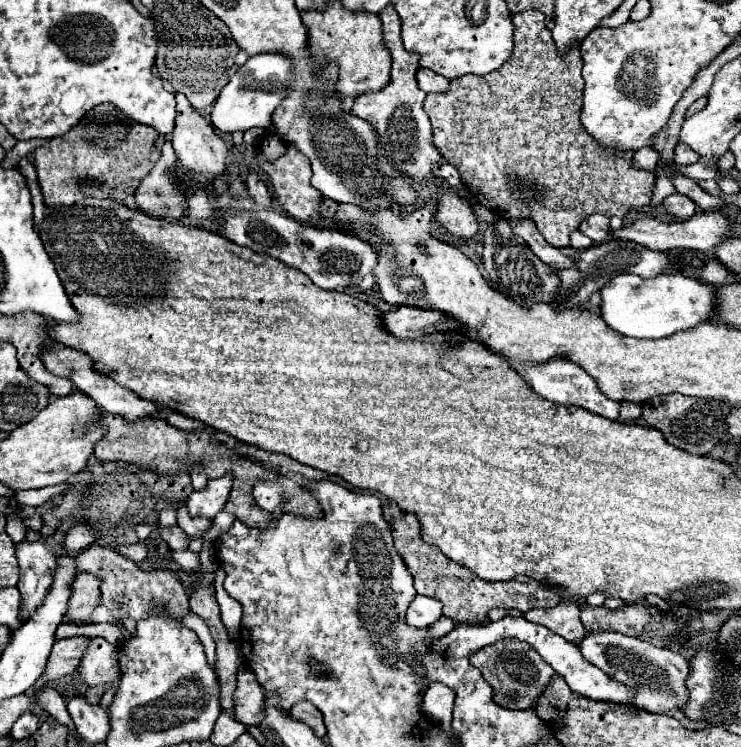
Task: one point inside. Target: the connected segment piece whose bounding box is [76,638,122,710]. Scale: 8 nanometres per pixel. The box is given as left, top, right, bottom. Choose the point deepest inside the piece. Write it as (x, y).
(99, 667)

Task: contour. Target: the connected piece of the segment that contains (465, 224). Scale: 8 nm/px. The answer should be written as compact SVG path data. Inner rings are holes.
M442 188L438 200L440 206L436 212L436 220L446 228L448 234L464 242L478 234L478 220L472 212L472 206L468 206L468 202L462 200L452 188Z

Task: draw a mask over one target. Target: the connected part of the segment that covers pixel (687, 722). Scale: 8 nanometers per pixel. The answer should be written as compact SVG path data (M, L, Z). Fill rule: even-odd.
M670 710L670 712L666 712L666 714L668 714L668 716L674 716L674 718L676 718L676 720L678 720L684 727L691 730L701 730L708 725L706 721L688 719L682 710Z

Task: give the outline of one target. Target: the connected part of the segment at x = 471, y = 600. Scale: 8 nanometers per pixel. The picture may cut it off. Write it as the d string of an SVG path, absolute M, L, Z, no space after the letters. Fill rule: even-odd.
M402 514L398 518L392 518L390 522L392 536L396 542L396 552L404 560L406 568L414 576L414 588L418 594L434 596L442 600L444 604L444 616L452 618L460 624L486 624L488 612L494 608L518 608L520 612L528 612L532 608L548 608L562 600L562 594L556 586L548 586L542 582L536 582L526 576L516 576L506 582L486 582L478 578L474 572L470 572L466 566L460 566L446 558L438 548L432 548L422 540L420 522L414 514Z

